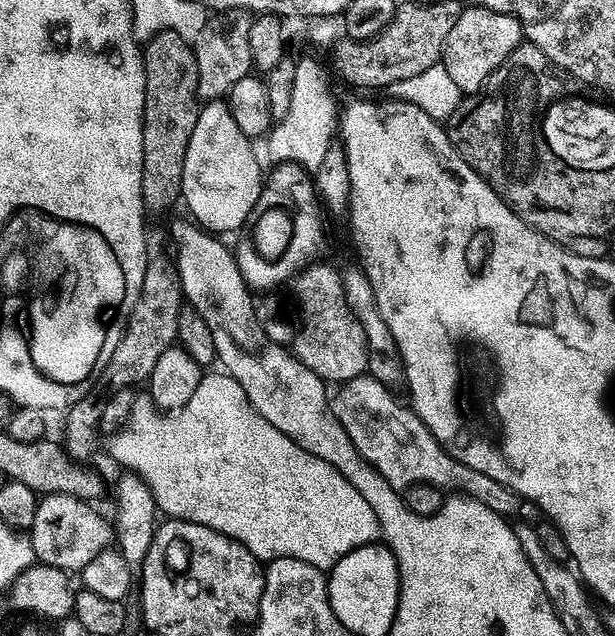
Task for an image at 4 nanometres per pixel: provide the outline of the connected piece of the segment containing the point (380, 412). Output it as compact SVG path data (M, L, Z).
M363 374L346 381L332 396L334 413L340 418L340 426L352 438L352 446L382 475L388 483L399 490L410 488L413 484L431 484L450 494L465 494L476 502L484 502L488 510L496 510L496 514L509 517L522 506L521 497L504 486L504 482L496 482L496 478L488 478L488 474L480 474L480 470L472 470L464 461L453 456L442 447L437 438L430 433L428 426L409 403L397 400L393 396L391 385L383 384L375 376Z

